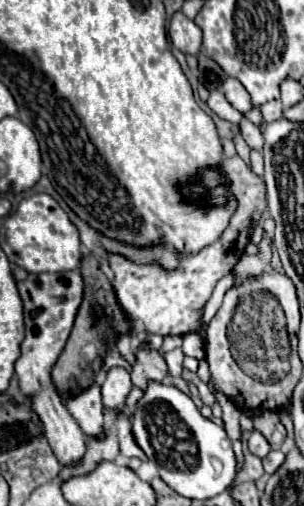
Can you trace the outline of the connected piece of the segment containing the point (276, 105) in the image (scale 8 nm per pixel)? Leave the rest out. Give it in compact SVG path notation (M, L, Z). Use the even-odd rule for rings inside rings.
M277 99L277 101L269 101L269 103L265 103L265 105L261 107L261 113L263 113L263 119L265 119L267 123L277 121L279 117L283 117L283 105L281 105L279 99Z

